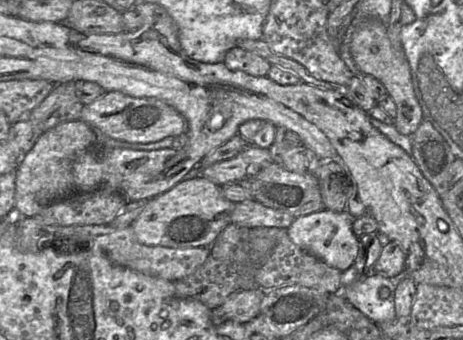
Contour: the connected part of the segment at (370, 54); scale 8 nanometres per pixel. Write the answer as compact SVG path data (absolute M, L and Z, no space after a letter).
M376 18L362 22L351 34L350 53L361 75L380 81L393 99L397 115L393 125L402 135L412 135L423 121L422 110L414 93L409 62L402 48L395 50L387 34L387 23Z

